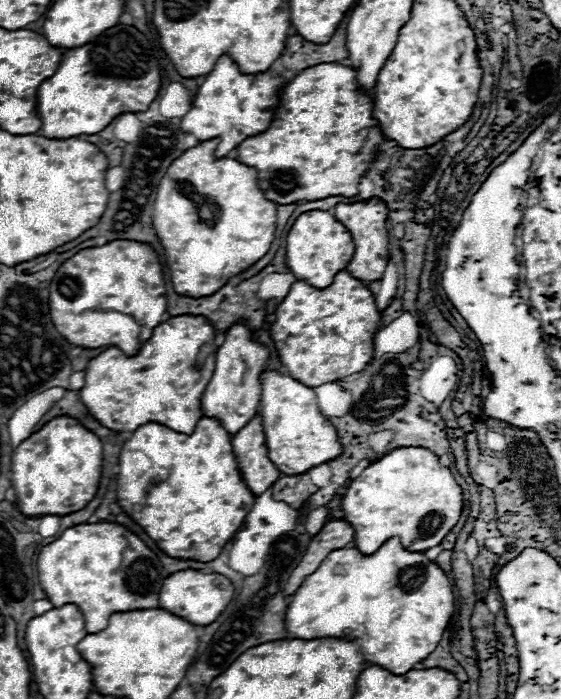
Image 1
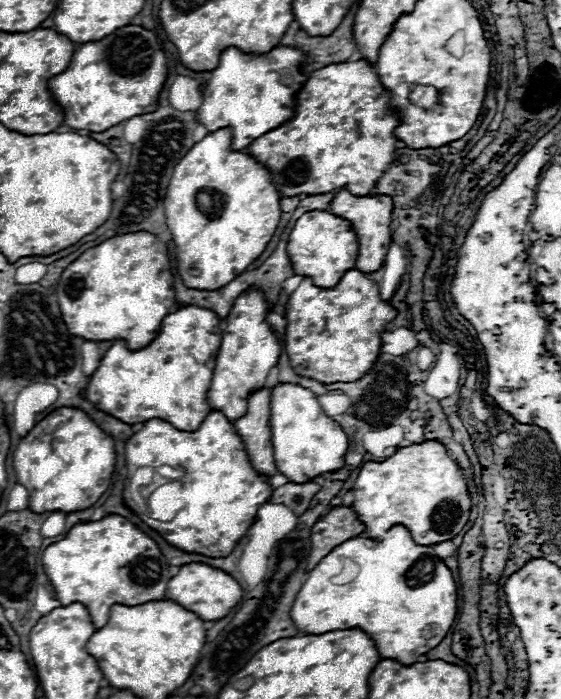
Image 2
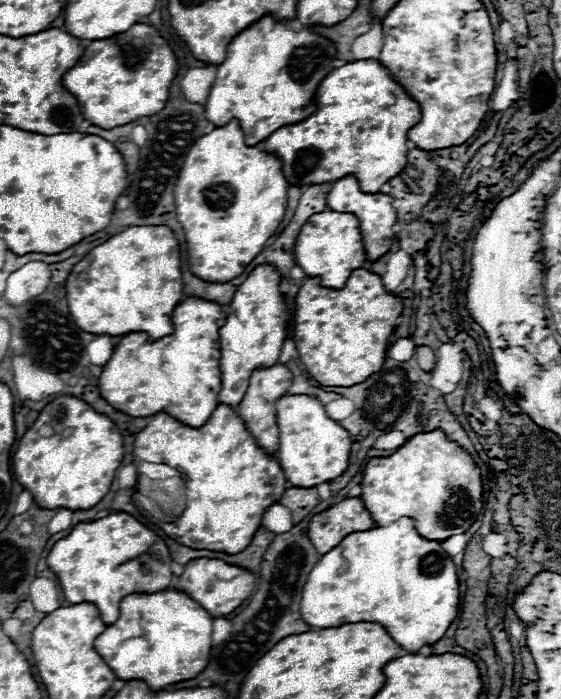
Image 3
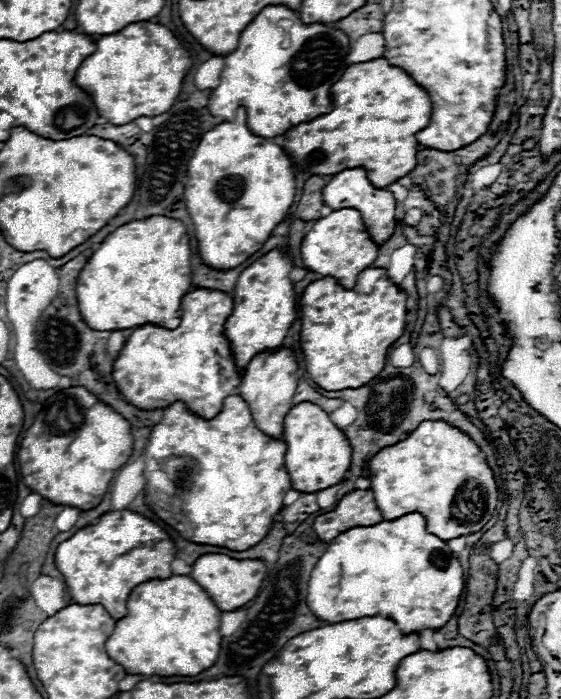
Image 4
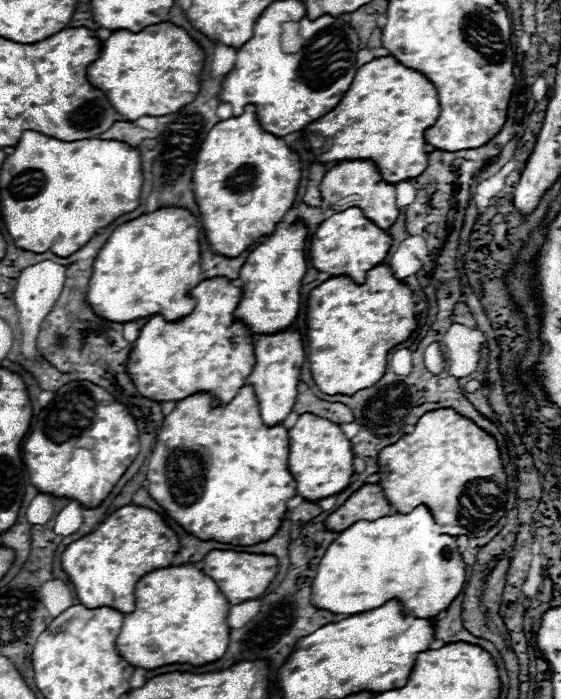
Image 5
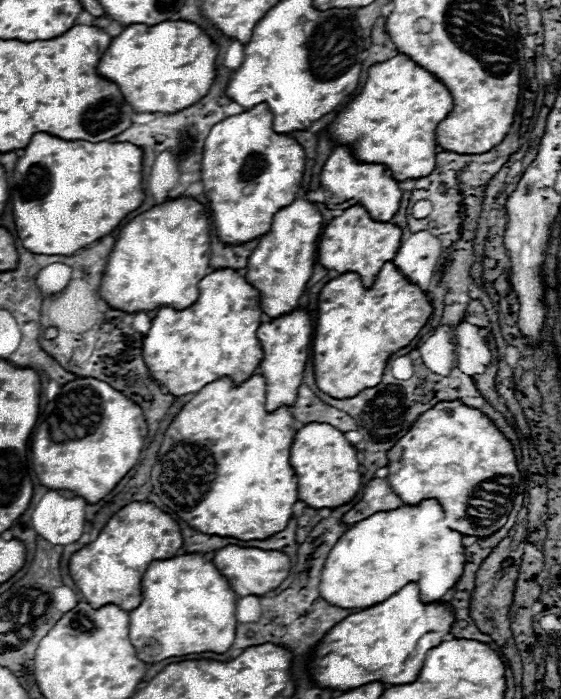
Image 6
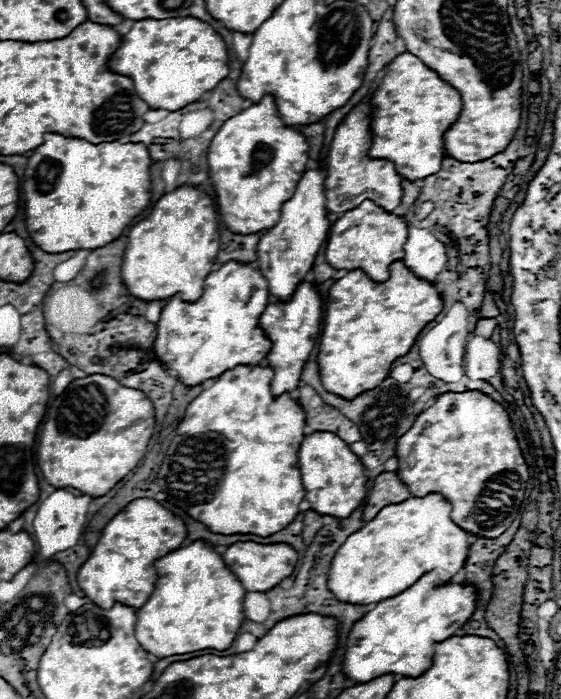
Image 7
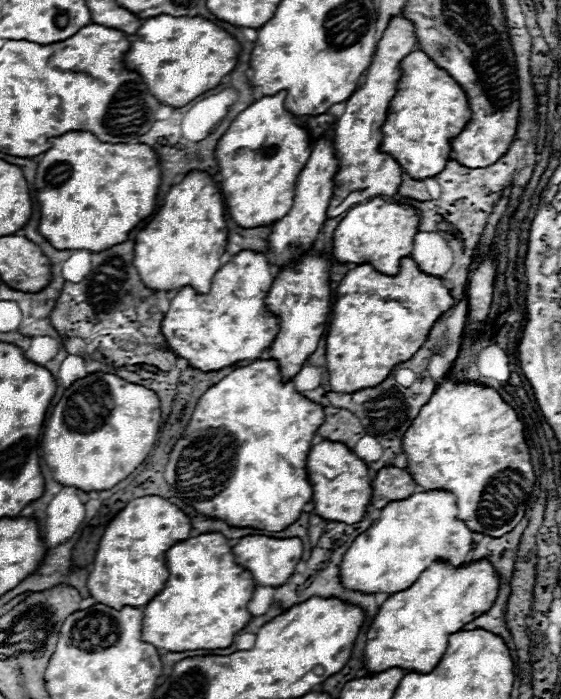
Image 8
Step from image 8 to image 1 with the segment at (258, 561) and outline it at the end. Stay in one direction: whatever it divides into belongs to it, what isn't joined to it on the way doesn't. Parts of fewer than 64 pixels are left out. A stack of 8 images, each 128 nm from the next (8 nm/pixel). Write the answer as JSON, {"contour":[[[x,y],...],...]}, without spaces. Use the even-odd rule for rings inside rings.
{"contour":[[[180,570],[174,572],[172,576],[168,576],[160,588],[160,608],[182,616],[184,620],[196,624],[196,626],[208,626],[212,624],[230,604],[234,596],[234,586],[232,582],[222,576],[222,574],[204,574],[200,570]]]}

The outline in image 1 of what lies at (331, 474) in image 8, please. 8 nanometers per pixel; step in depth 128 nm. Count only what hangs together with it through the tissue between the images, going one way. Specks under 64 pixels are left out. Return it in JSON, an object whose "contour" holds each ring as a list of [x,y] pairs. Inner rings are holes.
{"contour":[[[276,370],[264,372],[260,380],[262,398],[258,410],[264,420],[268,458],[282,474],[296,476],[296,472],[308,472],[310,468],[336,460],[342,454],[342,444],[338,440],[336,428],[326,416],[322,416],[316,394],[310,386],[304,386],[302,382]]]}

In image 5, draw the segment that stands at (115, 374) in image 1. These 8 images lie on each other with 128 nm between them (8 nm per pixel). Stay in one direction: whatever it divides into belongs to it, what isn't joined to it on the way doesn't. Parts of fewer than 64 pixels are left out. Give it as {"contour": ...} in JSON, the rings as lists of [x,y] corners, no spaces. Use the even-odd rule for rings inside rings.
{"contour":[[[204,280],[192,294],[198,304],[188,316],[166,322],[162,314],[156,314],[142,326],[126,370],[146,398],[164,402],[182,400],[196,392],[214,392],[220,402],[230,402],[256,364],[252,332],[244,322],[234,320],[242,288],[230,280]]]}

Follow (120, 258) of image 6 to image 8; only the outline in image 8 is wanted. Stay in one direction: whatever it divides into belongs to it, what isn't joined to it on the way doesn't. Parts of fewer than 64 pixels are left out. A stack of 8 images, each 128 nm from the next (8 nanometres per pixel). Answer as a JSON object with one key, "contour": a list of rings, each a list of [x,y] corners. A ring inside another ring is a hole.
{"contour":[[[190,172],[180,184],[170,188],[162,208],[136,236],[134,264],[142,282],[152,290],[192,286],[204,294],[210,290],[214,274],[222,268],[220,256],[226,252],[226,242],[226,208],[218,186],[206,172]]]}

